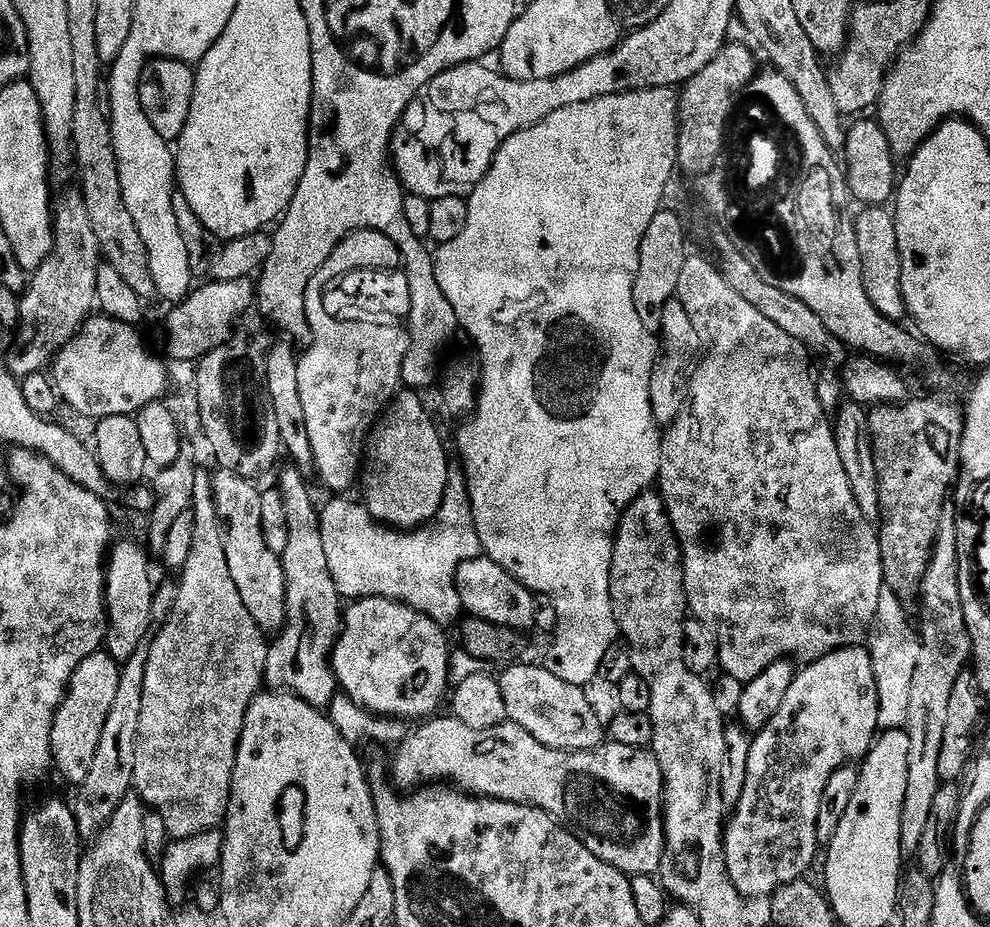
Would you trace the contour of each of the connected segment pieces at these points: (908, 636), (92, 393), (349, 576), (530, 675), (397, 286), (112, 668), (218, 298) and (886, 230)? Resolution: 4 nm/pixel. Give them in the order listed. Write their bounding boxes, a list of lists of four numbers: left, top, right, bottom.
[[866,586,920,730],[50,314,169,422],[320,470,482,629],[499,662,606,752],[323,268,410,336],[52,650,121,786],[164,279,258,362],[854,206,906,321]]

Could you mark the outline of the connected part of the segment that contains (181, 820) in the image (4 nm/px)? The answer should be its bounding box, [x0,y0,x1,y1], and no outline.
[132,468,269,840]

